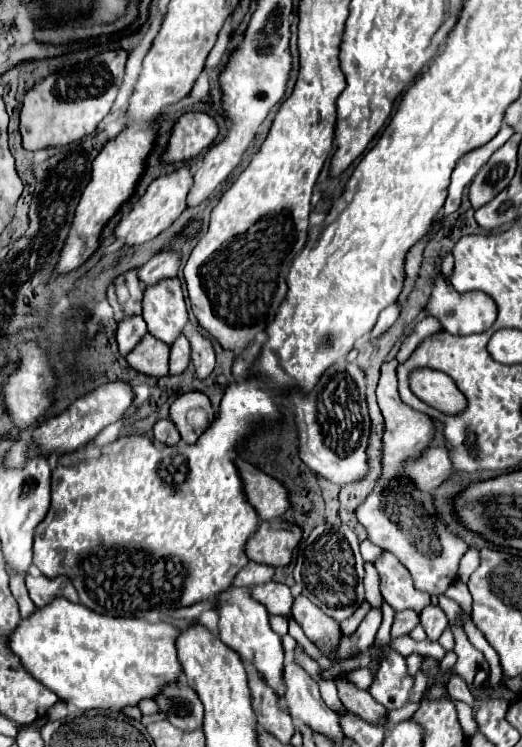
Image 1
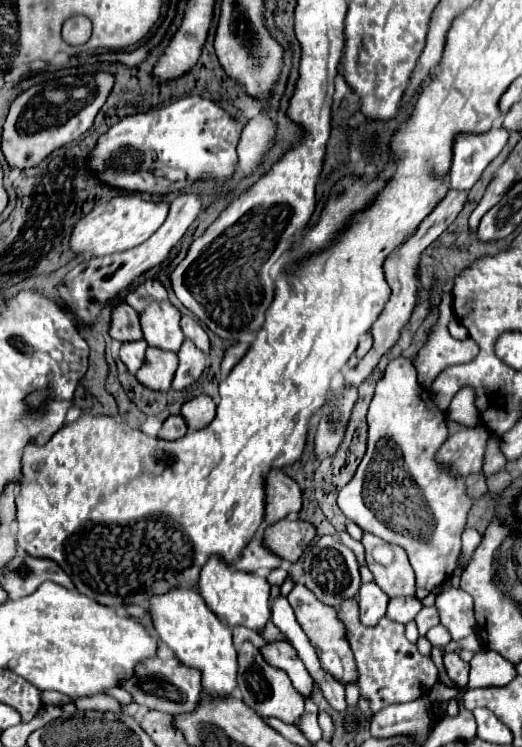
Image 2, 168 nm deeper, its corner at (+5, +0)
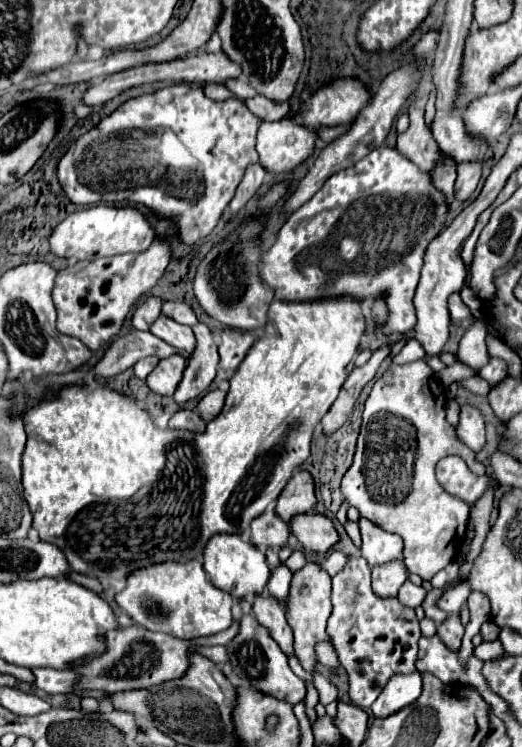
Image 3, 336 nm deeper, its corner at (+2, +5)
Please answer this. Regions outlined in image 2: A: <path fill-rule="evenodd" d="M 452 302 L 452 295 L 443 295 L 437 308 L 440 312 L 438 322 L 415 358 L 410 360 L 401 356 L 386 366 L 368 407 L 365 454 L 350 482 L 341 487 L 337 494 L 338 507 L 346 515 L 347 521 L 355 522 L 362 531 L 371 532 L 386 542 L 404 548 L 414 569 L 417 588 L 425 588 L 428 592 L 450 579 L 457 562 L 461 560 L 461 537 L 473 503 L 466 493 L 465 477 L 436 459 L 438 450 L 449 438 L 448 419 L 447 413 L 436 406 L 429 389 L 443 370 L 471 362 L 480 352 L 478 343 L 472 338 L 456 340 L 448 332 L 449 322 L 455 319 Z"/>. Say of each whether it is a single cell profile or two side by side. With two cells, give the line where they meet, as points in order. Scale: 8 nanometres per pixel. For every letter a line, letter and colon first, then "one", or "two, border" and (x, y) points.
A: two, border (411, 360), (417, 372), (417, 380), (428, 389)

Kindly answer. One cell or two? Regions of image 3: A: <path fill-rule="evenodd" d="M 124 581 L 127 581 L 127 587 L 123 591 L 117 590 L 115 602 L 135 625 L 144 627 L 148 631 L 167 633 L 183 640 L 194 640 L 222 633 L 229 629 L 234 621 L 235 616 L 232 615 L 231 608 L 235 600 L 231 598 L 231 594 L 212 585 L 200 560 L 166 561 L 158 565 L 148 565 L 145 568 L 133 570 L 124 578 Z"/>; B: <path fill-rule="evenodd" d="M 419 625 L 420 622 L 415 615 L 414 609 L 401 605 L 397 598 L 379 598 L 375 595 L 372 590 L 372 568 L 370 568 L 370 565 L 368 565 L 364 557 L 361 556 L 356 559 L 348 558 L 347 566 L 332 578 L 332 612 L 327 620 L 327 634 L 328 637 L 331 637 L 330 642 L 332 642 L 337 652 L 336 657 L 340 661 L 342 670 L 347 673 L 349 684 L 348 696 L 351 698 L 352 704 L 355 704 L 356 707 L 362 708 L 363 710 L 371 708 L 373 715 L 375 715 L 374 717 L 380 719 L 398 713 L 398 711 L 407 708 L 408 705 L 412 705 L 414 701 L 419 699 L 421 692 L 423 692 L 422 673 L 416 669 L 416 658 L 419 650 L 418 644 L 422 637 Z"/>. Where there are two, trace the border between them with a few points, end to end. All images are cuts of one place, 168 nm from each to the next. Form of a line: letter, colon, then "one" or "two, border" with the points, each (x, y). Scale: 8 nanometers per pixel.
A: one
B: two, border (418, 671), (406, 674), (396, 673), (383, 686), (370, 705), (371, 707)

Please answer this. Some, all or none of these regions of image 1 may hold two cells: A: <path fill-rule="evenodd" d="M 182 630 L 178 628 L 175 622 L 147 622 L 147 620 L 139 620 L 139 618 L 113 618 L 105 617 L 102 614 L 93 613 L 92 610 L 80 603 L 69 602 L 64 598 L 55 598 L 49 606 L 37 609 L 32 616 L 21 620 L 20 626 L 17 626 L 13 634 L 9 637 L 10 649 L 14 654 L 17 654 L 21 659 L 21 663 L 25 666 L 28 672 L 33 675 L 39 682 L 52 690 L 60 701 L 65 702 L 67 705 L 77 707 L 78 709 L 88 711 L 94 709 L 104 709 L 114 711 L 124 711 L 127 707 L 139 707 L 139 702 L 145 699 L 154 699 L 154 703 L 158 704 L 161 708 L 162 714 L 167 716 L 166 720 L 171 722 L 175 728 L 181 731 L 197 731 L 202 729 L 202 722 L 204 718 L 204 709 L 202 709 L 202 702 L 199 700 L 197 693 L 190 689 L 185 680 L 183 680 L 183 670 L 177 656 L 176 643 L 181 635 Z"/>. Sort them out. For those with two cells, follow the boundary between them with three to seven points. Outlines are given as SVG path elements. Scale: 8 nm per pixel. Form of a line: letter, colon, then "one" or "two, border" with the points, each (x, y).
A: two, border (182, 680), (177, 684), (168, 686), (154, 699)

